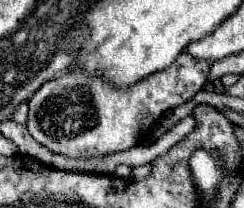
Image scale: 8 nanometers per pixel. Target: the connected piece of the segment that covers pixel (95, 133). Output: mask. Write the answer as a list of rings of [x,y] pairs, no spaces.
[[[182,51],[170,67],[140,79],[128,89],[118,89],[102,75],[74,69],[58,79],[46,81],[38,93],[34,93],[26,127],[38,143],[68,157],[98,157],[126,151],[142,143],[168,109],[190,101],[204,87],[208,71],[210,67],[194,61],[186,51]]]

